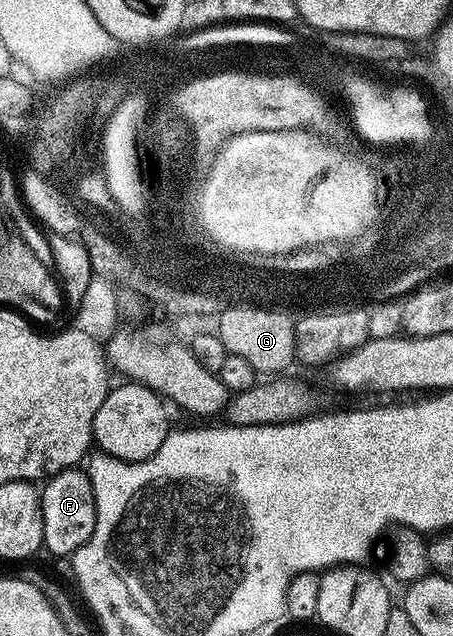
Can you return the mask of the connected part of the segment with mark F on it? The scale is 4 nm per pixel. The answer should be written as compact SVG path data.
M80 466L69 467L52 476L40 488L40 492L44 550L46 552L49 550L53 555L72 556L73 552L78 551L87 542L91 533L95 533L97 506L93 486L89 480L89 472Z

